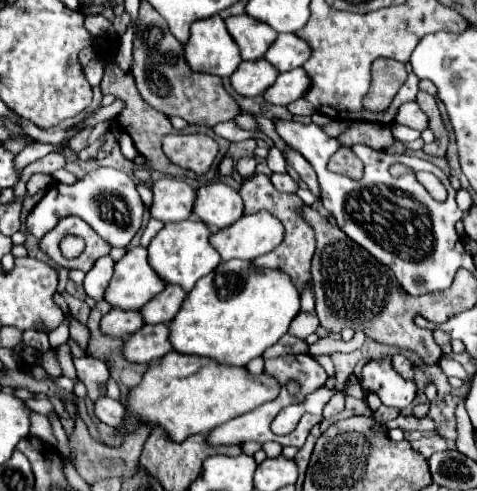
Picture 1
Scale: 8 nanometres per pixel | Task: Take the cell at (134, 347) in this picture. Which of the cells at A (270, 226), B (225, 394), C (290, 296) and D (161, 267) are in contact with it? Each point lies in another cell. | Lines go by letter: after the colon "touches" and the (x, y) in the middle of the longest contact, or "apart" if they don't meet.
A: apart
B: touches (161, 357)
C: touches (168, 338)
D: apart

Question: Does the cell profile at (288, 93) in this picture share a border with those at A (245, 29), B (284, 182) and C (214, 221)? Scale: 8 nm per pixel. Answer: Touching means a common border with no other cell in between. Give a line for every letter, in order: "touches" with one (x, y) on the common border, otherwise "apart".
A: apart
B: apart
C: apart

